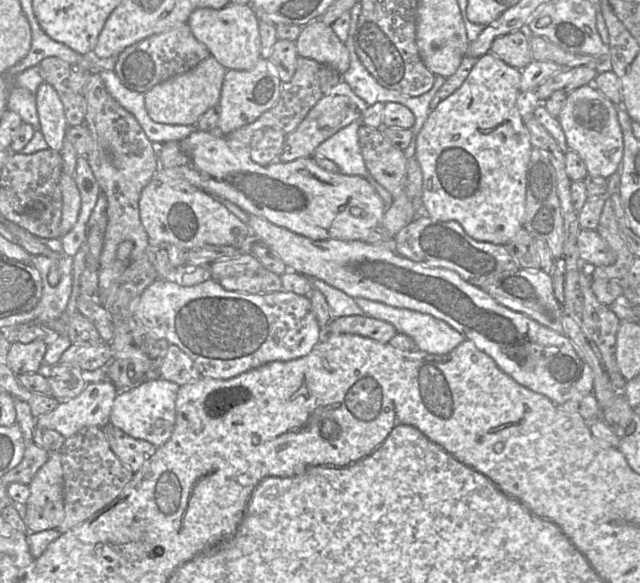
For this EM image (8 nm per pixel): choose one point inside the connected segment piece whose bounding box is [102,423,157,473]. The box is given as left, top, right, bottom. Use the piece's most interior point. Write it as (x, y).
(133, 453)

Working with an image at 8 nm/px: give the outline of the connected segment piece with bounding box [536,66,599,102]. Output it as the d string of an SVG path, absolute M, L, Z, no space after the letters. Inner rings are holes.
M591 66L563 68L538 85L536 94L541 102L545 102L555 92L570 93L582 86L593 84L598 74Z

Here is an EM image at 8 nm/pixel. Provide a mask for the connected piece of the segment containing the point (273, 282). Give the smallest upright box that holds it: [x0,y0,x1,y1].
[219,269,282,294]

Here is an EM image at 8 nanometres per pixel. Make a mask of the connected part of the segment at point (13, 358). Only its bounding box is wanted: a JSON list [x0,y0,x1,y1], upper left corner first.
[7,340,48,376]

